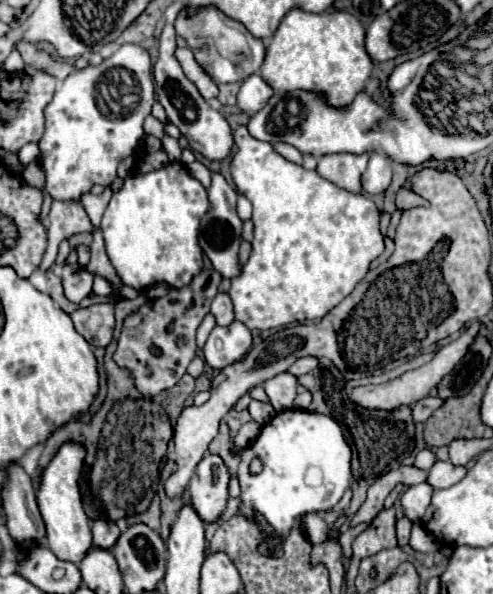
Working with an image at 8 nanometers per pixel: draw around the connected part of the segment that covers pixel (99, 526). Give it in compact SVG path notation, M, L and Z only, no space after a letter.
M92 520L92 538L94 538L94 546L98 548L112 548L112 544L116 542L116 536L120 536L120 530L116 526L116 522L112 520Z

